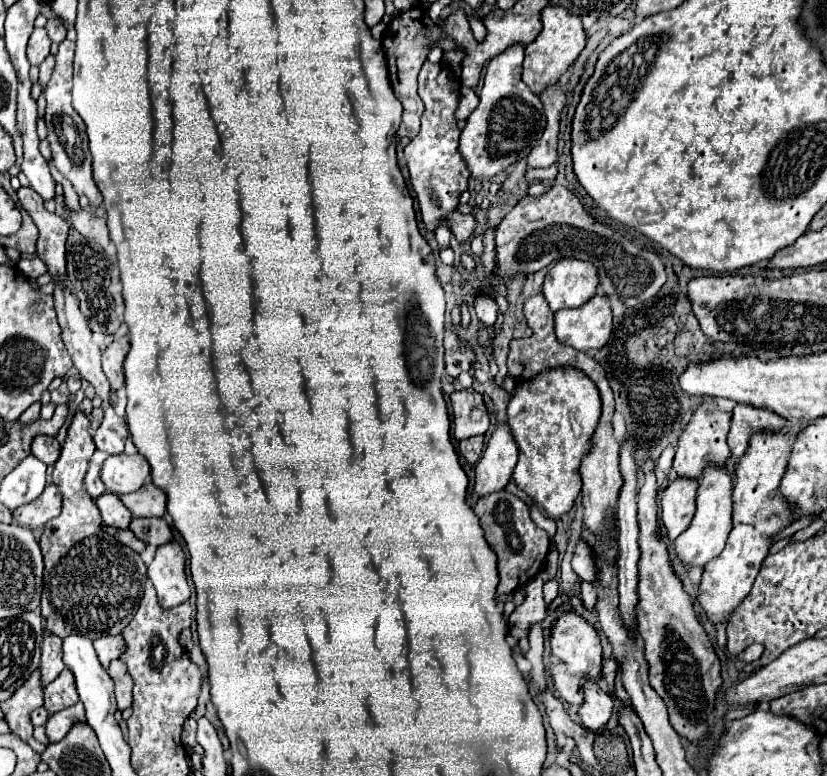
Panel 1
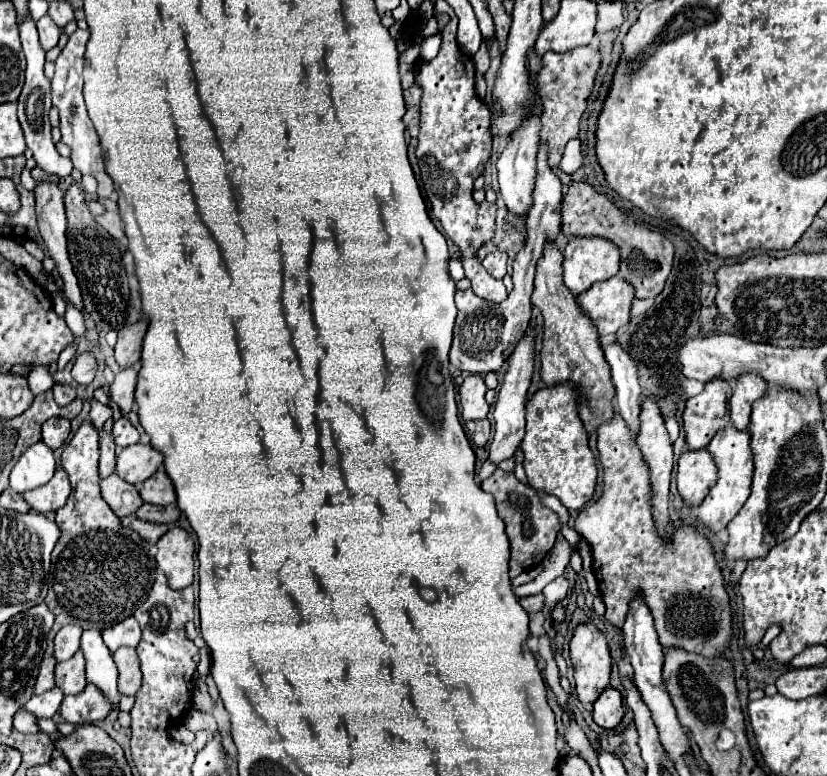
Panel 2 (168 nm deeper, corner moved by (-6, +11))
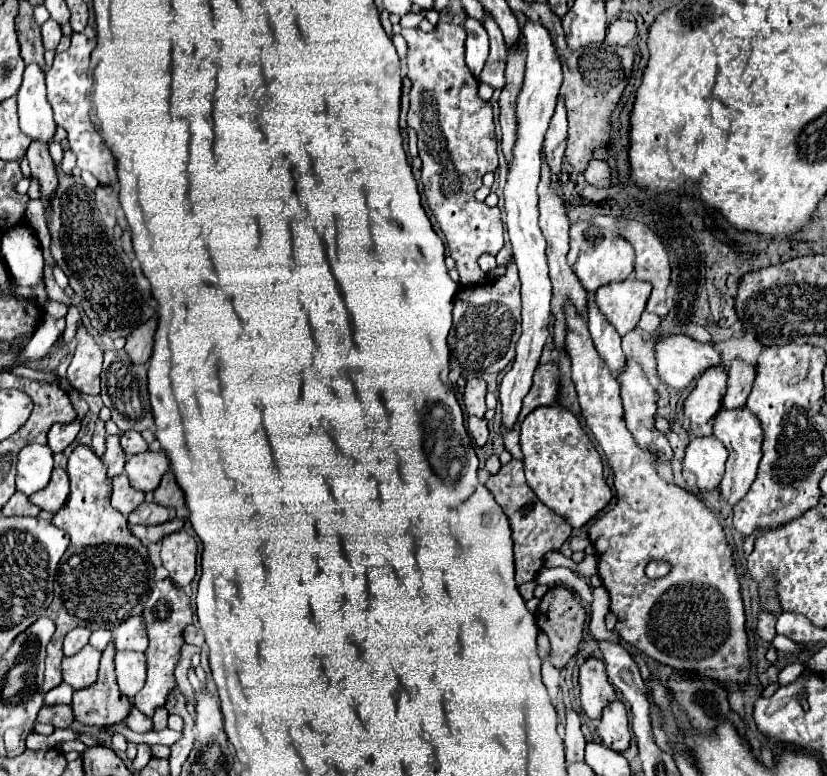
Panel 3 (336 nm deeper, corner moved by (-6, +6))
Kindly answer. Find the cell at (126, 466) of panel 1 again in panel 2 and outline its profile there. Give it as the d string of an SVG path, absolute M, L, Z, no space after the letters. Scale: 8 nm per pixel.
M128 445L116 457L116 473L124 481L140 485L156 473L156 469L162 465L162 459L162 453L156 451L152 445Z

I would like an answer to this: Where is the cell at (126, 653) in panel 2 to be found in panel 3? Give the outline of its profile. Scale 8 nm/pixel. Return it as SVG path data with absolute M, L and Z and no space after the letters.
M116 652L116 676L122 694L134 698L146 682L146 656L142 652Z

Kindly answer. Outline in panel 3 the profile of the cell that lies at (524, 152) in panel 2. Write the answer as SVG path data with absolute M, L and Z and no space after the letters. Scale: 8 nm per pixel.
M528 20L522 28L526 38L526 76L524 88L518 96L518 130L516 130L516 146L514 158L508 168L508 178L504 186L506 196L506 226L512 242L512 260L518 266L520 282L522 282L522 336L516 346L516 360L512 368L506 372L500 384L500 404L502 404L502 424L512 428L520 408L522 398L528 394L532 386L532 376L538 366L542 346L548 338L548 322L550 322L550 298L552 298L552 284L548 278L548 264L546 264L546 240L538 226L538 194L536 186L540 182L540 148L544 142L544 134L548 130L548 122L554 114L554 106L558 100L558 92L562 86L562 66L556 54L556 48L550 40L550 32L540 26L538 22Z

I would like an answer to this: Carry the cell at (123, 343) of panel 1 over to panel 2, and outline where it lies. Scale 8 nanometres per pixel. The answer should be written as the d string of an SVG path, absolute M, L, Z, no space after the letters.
M140 319L134 325L124 327L118 333L118 341L114 345L114 359L122 369L128 369L140 361L140 349L142 349L142 339L146 335L148 323Z

